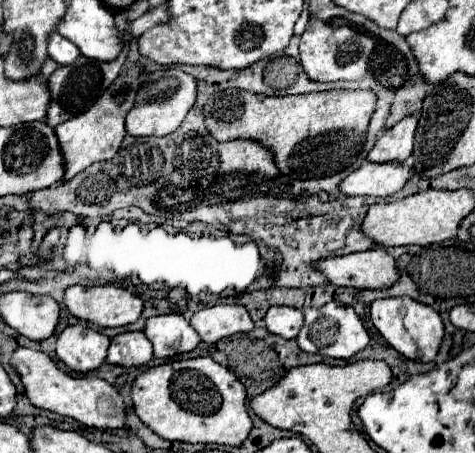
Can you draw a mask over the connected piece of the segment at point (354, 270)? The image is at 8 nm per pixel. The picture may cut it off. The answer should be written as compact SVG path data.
M382 248L330 256L312 264L334 286L350 288L386 288L398 280L394 258Z

